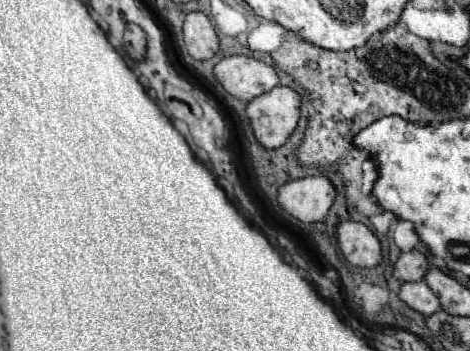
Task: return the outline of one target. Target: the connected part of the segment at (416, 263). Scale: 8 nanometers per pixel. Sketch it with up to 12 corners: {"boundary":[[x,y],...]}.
{"boundary":[[417,249],[401,253],[395,277],[421,281],[429,261]]}

